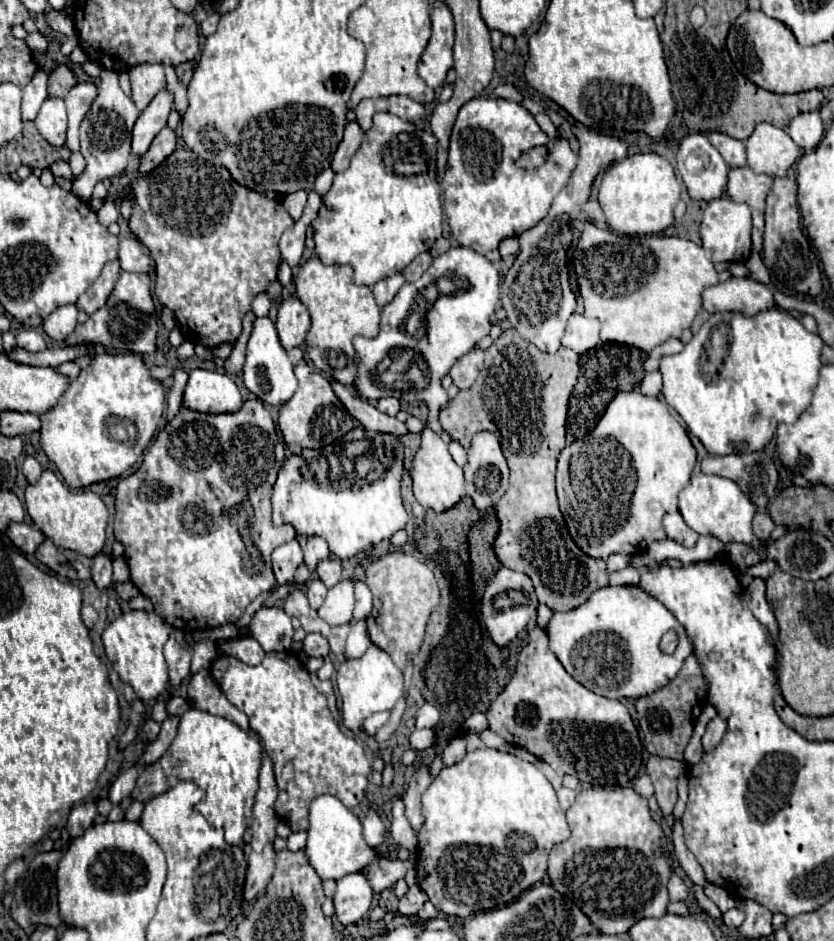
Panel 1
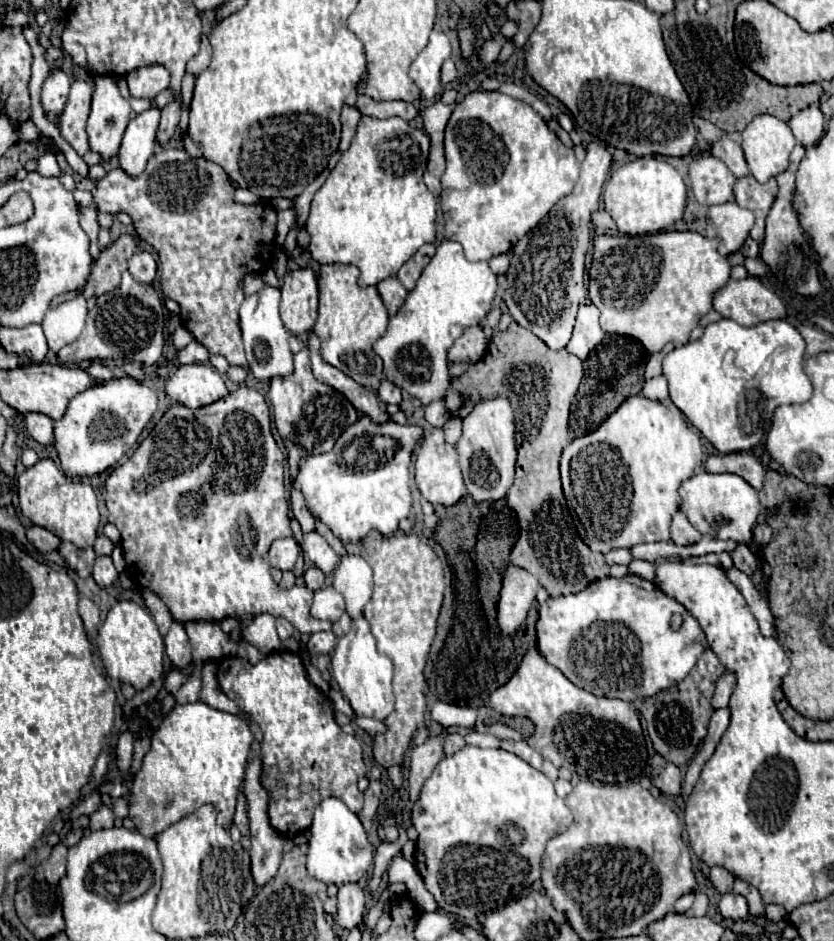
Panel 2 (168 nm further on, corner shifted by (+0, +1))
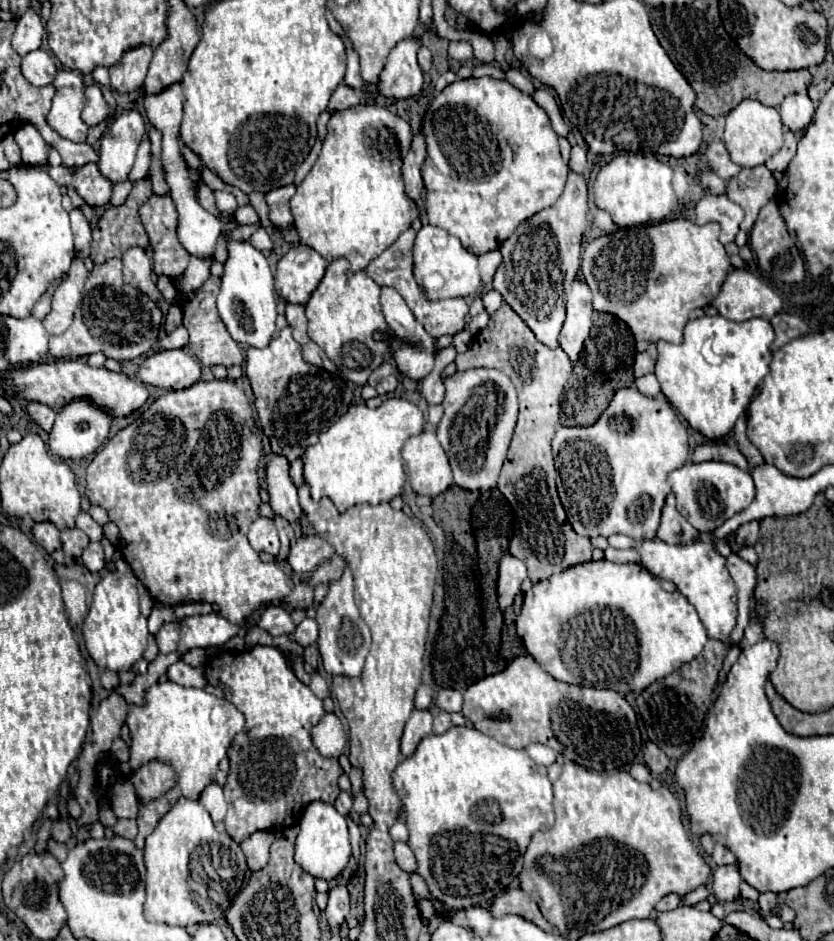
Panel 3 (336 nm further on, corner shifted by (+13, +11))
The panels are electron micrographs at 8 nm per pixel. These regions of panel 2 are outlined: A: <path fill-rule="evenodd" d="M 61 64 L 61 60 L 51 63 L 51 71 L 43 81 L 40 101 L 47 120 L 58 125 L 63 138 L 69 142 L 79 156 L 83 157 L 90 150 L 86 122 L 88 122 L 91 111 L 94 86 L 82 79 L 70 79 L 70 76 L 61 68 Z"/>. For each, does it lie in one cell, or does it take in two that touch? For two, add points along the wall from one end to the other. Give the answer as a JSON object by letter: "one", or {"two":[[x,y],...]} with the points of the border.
{"A":{"two":[[72,80],[66,102],[57,123]]}}

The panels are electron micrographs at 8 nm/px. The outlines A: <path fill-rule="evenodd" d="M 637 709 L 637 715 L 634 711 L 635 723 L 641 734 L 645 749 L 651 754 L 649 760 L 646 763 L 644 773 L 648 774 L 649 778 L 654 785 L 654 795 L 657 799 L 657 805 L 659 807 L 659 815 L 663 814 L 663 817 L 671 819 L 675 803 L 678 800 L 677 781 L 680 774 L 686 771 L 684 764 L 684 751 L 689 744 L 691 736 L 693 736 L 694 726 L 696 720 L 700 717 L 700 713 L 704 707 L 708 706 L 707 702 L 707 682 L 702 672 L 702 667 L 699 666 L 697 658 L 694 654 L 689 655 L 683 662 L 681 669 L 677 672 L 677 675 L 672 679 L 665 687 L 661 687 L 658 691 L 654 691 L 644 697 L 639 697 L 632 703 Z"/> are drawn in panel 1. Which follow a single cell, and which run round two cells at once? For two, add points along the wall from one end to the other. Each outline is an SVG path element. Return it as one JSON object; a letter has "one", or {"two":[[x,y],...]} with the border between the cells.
{"A":{"two":[[651,756],[665,756],[683,762]]}}

